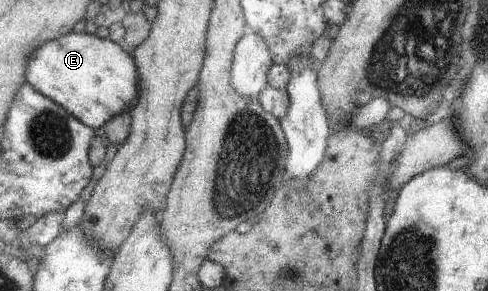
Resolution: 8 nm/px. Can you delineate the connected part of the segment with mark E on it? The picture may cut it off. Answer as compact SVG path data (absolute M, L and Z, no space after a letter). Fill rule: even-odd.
M70 33L44 43L28 63L26 81L70 110L98 132L123 112L131 113L140 98L140 73L134 58L109 38Z

